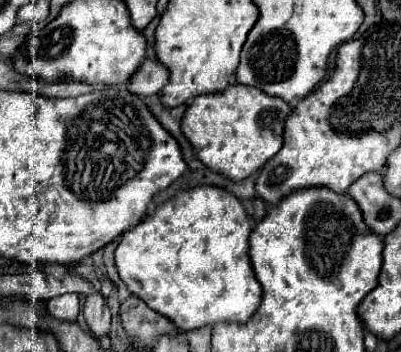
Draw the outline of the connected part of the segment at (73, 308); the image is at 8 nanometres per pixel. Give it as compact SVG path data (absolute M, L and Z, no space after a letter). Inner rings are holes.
M66 293L66 295L50 299L46 305L48 305L48 313L52 313L54 319L72 323L72 321L76 321L76 317L80 313L80 295Z

